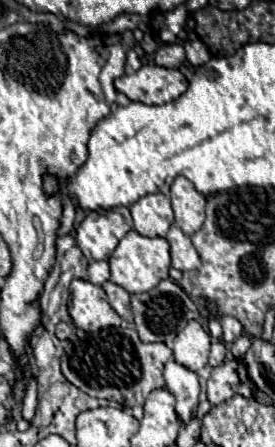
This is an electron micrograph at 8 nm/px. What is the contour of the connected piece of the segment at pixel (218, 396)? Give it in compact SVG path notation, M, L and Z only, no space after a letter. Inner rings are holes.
M233 358L233 360L225 360L221 366L211 370L211 376L207 380L207 398L211 406L215 406L235 394L251 398L253 382L247 380L245 364Z

